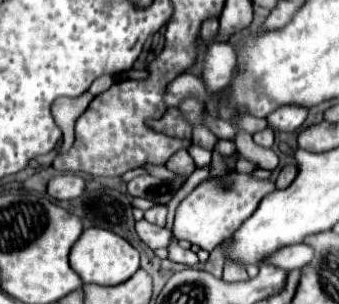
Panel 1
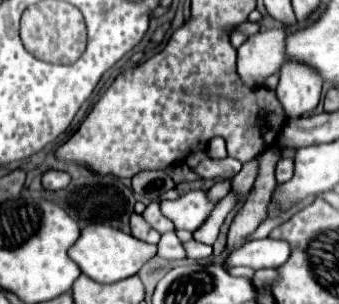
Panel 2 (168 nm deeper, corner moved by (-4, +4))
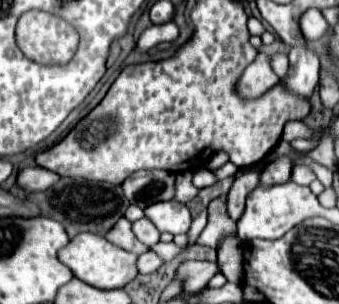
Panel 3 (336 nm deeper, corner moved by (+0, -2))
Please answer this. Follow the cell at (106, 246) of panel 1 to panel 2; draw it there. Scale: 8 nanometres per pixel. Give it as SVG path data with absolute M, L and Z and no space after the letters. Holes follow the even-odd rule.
M89 224L87 228L81 230L79 240L69 248L69 256L81 268L83 274L95 278L95 282L109 284L137 274L141 266L155 256L155 250L157 250L155 246L141 242L131 234L125 234L107 224Z

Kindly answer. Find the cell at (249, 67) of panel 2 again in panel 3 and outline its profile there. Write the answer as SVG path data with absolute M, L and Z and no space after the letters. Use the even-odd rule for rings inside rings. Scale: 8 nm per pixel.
M277 52L277 54L269 56L269 60L271 60L271 68L273 68L273 72L275 72L279 78L283 78L283 76L287 74L287 68L289 68L287 54L281 54L281 52Z

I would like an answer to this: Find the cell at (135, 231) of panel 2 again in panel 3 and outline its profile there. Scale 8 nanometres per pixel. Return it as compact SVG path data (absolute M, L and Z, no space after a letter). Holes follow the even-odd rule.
M121 218L121 220L115 224L115 230L107 232L105 238L107 238L109 242L113 242L115 246L125 248L125 250L131 250L131 252L137 252L137 254L143 254L143 252L149 250L145 244L141 244L141 242L135 238L135 234L133 234L133 230L131 230L131 222L129 222L127 218Z

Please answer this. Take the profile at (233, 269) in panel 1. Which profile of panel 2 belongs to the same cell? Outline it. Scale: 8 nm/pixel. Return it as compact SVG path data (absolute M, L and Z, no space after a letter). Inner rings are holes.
M277 146L267 148L263 152L263 156L259 158L259 170L257 170L257 178L253 182L253 188L249 190L247 198L243 200L243 204L241 204L239 212L235 214L231 228L229 228L227 244L233 250L239 248L243 244L245 236L251 234L261 224L261 220L265 218L265 210L267 210L271 194L277 186L273 168L275 168L279 158L281 158L281 152Z

